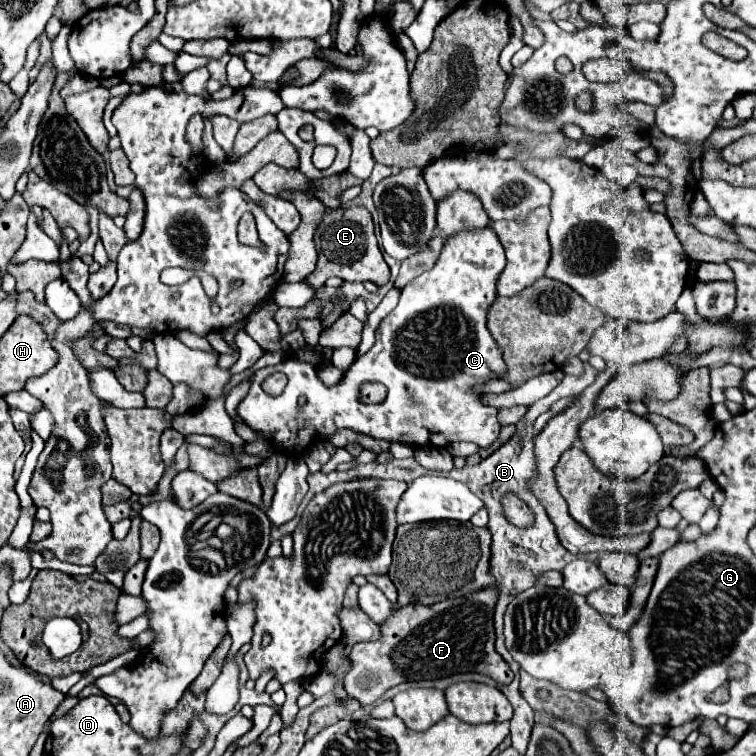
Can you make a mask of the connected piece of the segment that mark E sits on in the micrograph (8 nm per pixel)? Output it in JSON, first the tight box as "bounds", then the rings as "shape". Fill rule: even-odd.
{"bounds":[310,207,390,285],"shape":[[[364,207],[350,209],[328,209],[324,221],[316,231],[316,249],[318,249],[318,265],[316,271],[310,273],[316,285],[324,285],[330,277],[340,277],[344,281],[372,281],[376,285],[386,285],[390,279],[390,267],[382,259],[378,249],[378,241],[374,235],[372,215]]]}

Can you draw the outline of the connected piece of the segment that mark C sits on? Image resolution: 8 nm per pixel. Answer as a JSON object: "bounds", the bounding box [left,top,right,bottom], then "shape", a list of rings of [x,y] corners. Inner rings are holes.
{"bounds":[238,223,506,453],"shape":[[[492,223],[482,229],[464,229],[452,237],[446,239],[442,253],[436,261],[436,265],[430,271],[424,271],[420,277],[410,281],[400,291],[400,301],[396,309],[382,319],[382,323],[376,329],[376,343],[374,347],[360,355],[350,369],[346,371],[344,379],[334,385],[326,387],[316,377],[316,367],[300,363],[292,357],[286,357],[280,365],[258,369],[252,377],[252,385],[244,401],[238,405],[238,415],[250,425],[252,429],[266,435],[266,439],[274,445],[282,445],[284,453],[302,453],[318,435],[330,435],[336,429],[350,427],[354,431],[378,437],[378,439],[390,439],[390,441],[408,441],[416,445],[430,445],[430,431],[442,433],[448,443],[454,441],[472,441],[480,447],[488,447],[496,441],[500,423],[496,419],[494,407],[484,407],[478,401],[476,393],[468,393],[466,389],[470,385],[496,379],[500,373],[504,373],[504,361],[500,347],[494,343],[488,327],[486,327],[486,315],[496,299],[496,281],[506,265],[504,249],[500,245],[498,235],[492,231]],[[272,373],[284,373],[288,377],[288,385],[282,395],[272,397],[268,393],[262,393],[262,381]],[[362,383],[384,383],[388,389],[386,401],[378,405],[368,405],[358,401],[360,395],[354,395],[356,389],[360,389]]]}

